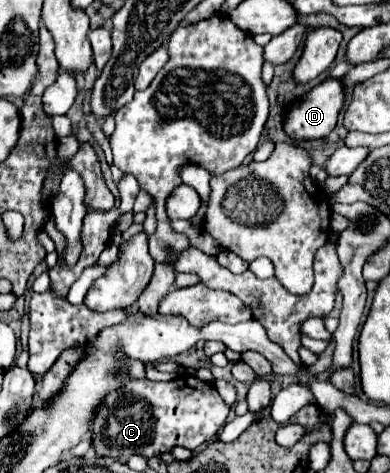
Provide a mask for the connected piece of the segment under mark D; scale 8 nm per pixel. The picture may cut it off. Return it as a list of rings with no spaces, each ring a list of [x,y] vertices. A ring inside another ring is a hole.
[[[326,79],[316,85],[302,99],[294,101],[284,131],[294,139],[322,139],[336,127],[340,109],[344,107],[344,83],[342,79]]]

